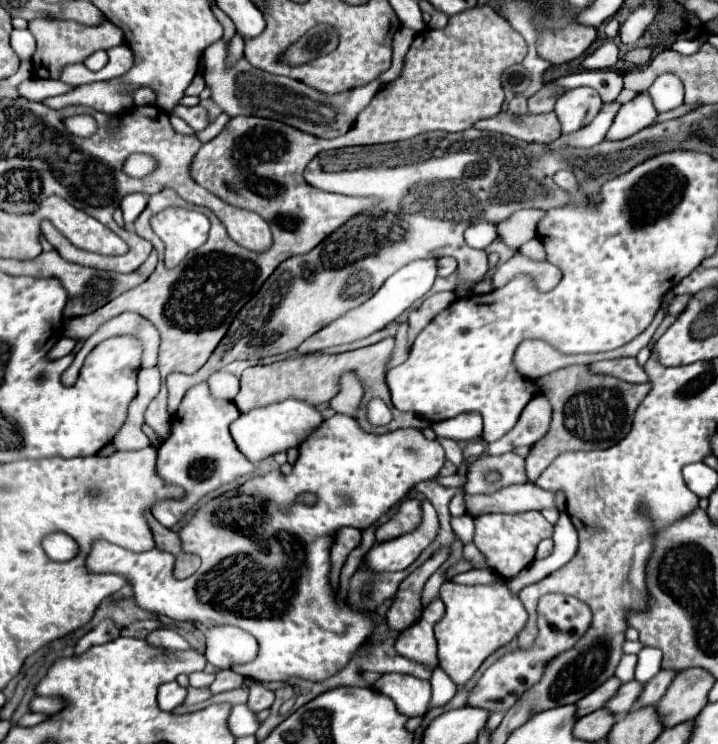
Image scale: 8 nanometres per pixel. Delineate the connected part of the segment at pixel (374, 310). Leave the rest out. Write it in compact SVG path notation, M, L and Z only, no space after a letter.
M436 257L416 259L416 261L408 263L406 267L398 269L392 277L388 277L388 281L386 281L366 303L362 303L360 307L352 309L350 313L346 313L346 315L340 317L338 321L326 325L324 329L320 329L320 331L314 333L312 337L308 337L308 339L298 347L298 353L322 351L322 349L328 349L328 347L334 347L334 345L342 345L342 343L350 343L350 341L368 337L370 333L384 329L388 323L396 321L406 309L410 309L418 299L422 299L422 297L430 291L432 283L434 283L434 279L436 279L436 273L438 273L438 259L436 259Z

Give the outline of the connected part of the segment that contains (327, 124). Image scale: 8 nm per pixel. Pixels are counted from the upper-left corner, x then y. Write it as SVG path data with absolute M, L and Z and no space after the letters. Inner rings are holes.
M402 27L394 33L394 41L392 41L392 65L386 73L382 73L376 81L364 85L364 87L358 87L358 89L352 89L352 91L346 91L346 93L340 93L340 95L334 95L334 97L328 97L324 93L318 93L316 89L310 89L308 85L300 83L300 81L294 81L290 77L278 77L278 75L272 75L272 73L266 73L262 69L256 69L252 67L246 59L240 59L236 65L232 68L226 67L226 59L228 59L228 47L230 43L224 41L224 39L218 39L216 43L212 43L206 51L204 51L204 79L206 79L206 85L212 89L212 101L224 111L214 123L210 123L204 131L198 131L196 137L206 143L210 139L214 139L222 129L224 125L228 123L228 111L230 115L256 115L256 117L268 117L268 119L276 119L276 121L282 121L294 129L300 129L304 133L312 133L312 135L318 135L318 137L334 137L338 133L346 133L358 113L372 101L372 97L378 93L378 89L382 85L386 85L388 81L394 81L400 71L402 71L402 63L404 63L404 55L414 39L414 31Z

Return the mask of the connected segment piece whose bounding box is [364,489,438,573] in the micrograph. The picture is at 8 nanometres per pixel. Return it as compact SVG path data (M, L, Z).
M410 491L412 499L420 501L422 507L422 523L412 533L400 535L386 543L374 543L366 553L364 569L370 573L384 573L384 571L402 571L410 567L418 555L432 543L438 533L438 517L432 503L418 491Z

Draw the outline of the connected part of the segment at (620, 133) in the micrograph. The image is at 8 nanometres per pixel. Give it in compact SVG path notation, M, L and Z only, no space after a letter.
M640 93L632 101L624 103L618 109L618 115L614 117L612 127L606 133L608 141L622 141L628 139L630 135L642 131L644 127L652 125L656 119L656 109L648 97L648 93Z

